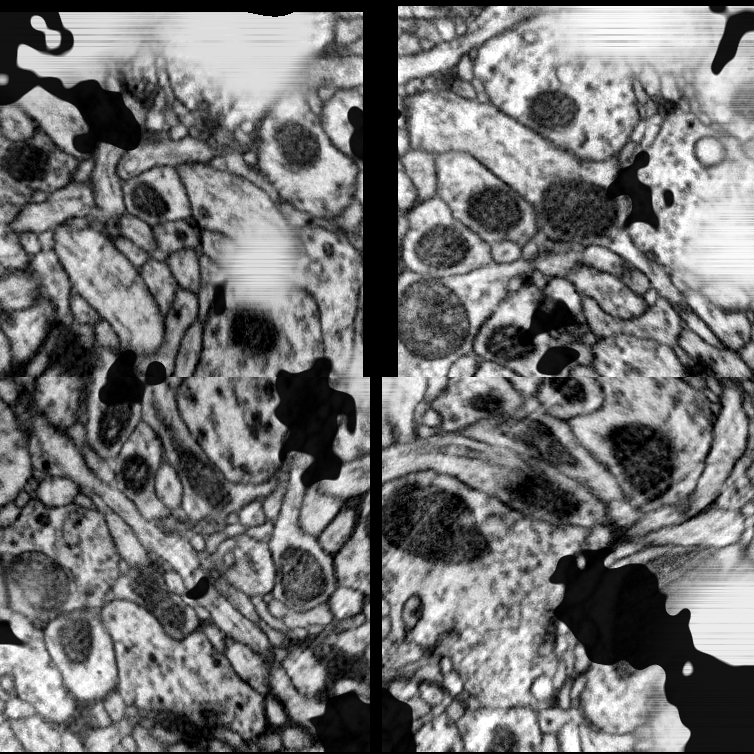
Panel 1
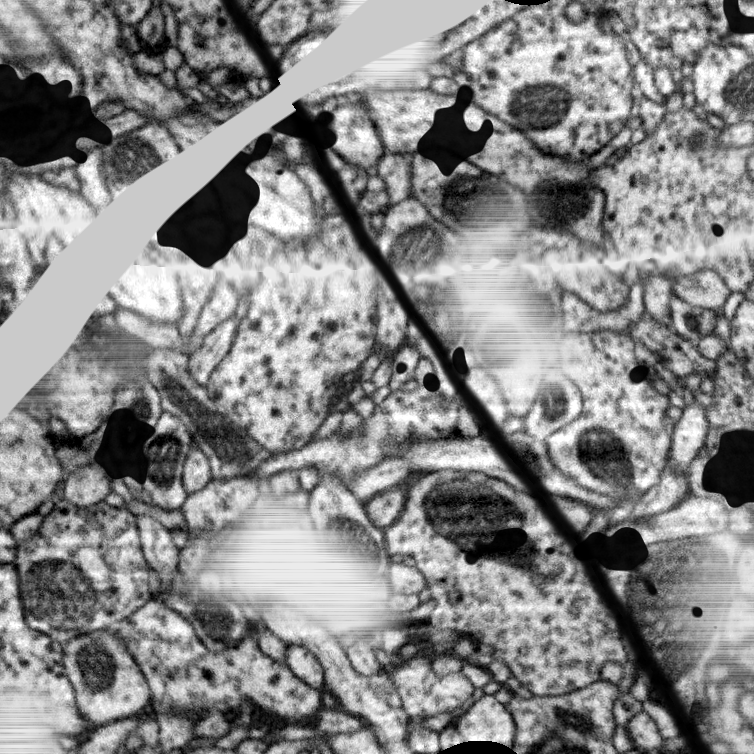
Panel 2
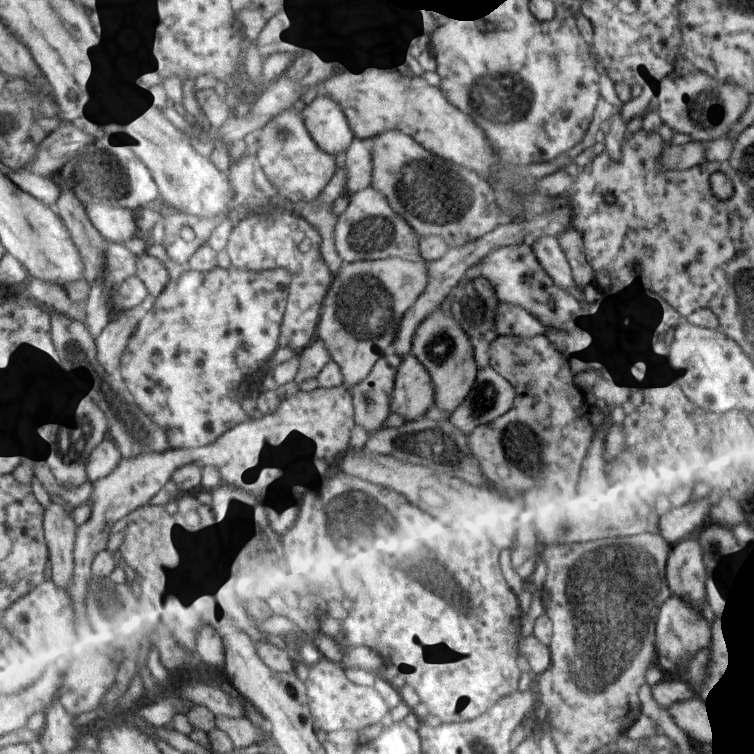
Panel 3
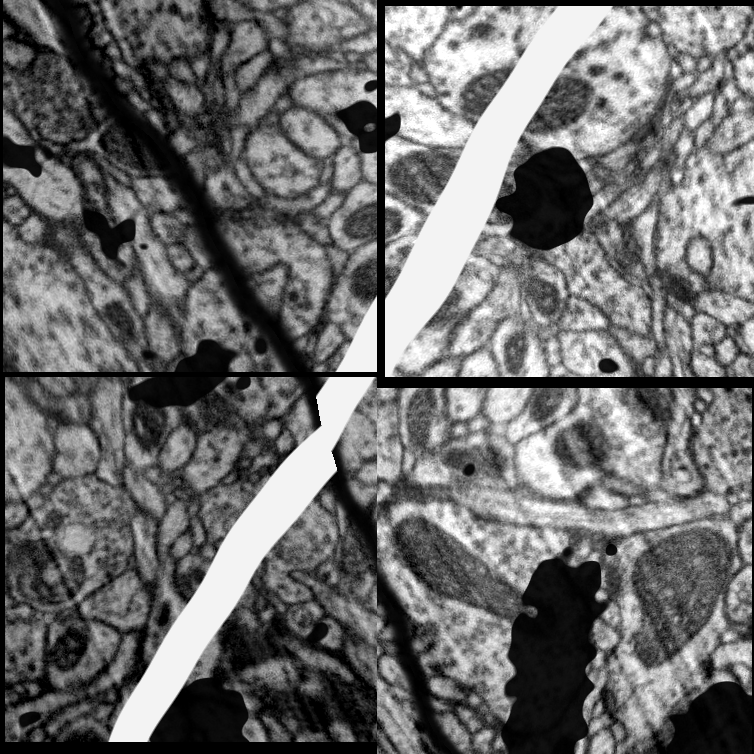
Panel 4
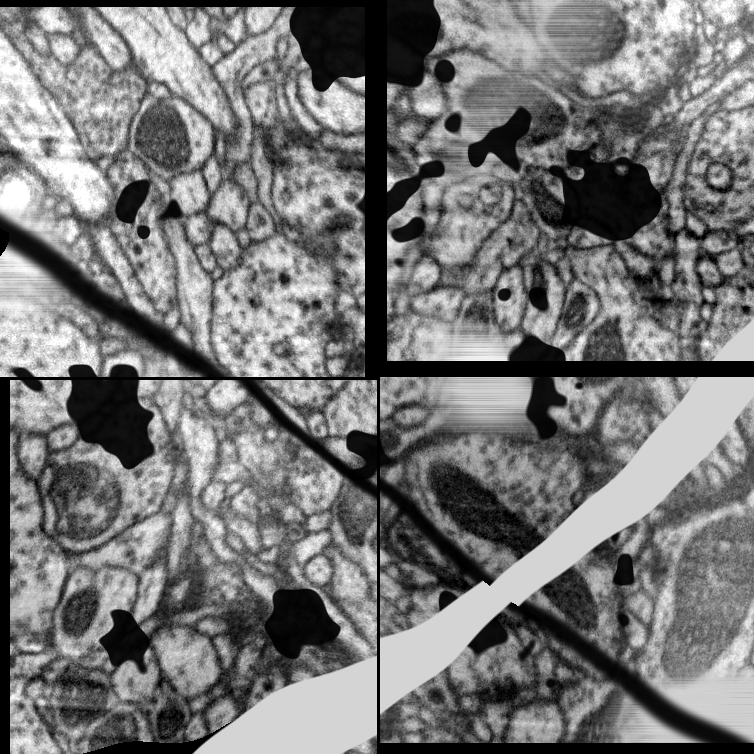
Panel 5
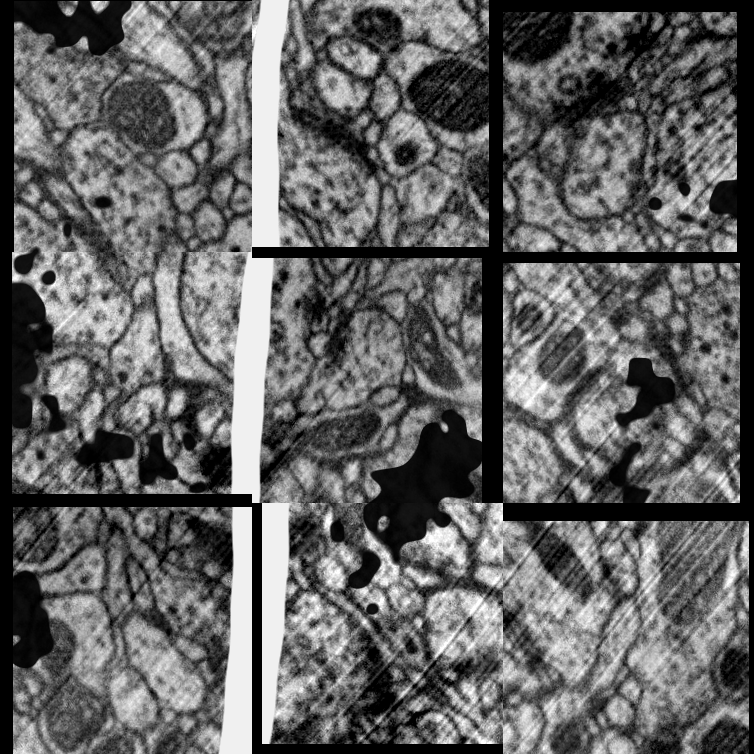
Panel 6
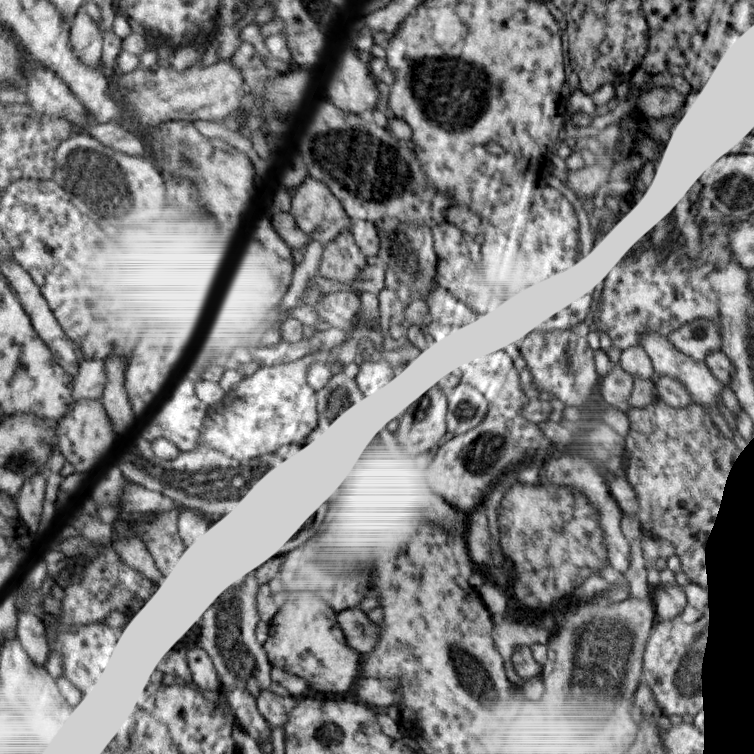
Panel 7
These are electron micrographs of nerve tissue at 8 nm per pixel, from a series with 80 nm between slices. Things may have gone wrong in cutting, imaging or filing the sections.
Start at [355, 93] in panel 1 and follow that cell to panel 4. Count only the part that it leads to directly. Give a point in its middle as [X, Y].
[308, 132]

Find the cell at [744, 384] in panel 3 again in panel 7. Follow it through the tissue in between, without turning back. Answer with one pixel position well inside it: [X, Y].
[665, 358]

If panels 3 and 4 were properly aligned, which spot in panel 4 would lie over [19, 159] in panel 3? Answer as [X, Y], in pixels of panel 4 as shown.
[55, 127]

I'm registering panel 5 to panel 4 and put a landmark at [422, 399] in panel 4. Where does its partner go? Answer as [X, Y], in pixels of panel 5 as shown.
[476, 316]

